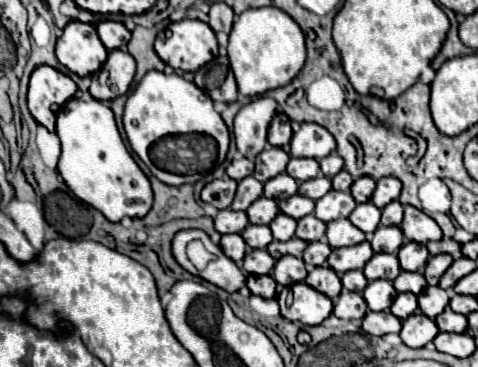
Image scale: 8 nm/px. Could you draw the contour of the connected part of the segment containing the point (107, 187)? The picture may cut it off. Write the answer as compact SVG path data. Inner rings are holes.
M69 99L61 113L57 115L57 129L55 133L61 139L61 159L59 159L59 173L69 185L69 189L91 207L99 209L109 221L117 223L123 217L141 219L151 211L153 193L147 175L129 155L113 111L103 101L81 101Z

